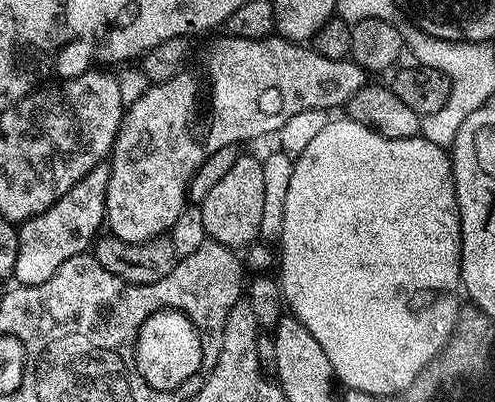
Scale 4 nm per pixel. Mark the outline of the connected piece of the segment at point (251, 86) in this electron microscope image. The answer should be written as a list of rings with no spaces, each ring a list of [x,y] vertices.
[[[228,35],[222,36],[223,39],[214,47],[209,58],[205,61],[205,73],[209,76],[209,105],[197,105],[197,101],[193,97],[189,97],[189,93],[193,93],[197,89],[197,81],[193,77],[186,78],[180,75],[171,79],[169,82],[161,84],[150,84],[144,95],[133,105],[128,106],[125,116],[121,118],[121,126],[117,132],[117,138],[113,144],[113,152],[109,161],[109,182],[107,183],[107,199],[105,200],[105,219],[107,229],[112,236],[123,239],[129,244],[141,244],[144,241],[150,241],[156,237],[164,237],[168,234],[169,228],[175,223],[175,219],[179,219],[179,215],[187,208],[187,190],[189,180],[193,177],[193,172],[199,168],[203,162],[211,155],[215,155],[215,151],[219,151],[228,145],[240,146],[240,141],[253,141],[256,137],[265,137],[268,133],[277,133],[292,117],[297,117],[300,113],[309,113],[312,109],[333,109],[336,105],[344,106],[351,99],[351,95],[355,95],[355,91],[359,91],[367,84],[366,70],[358,67],[352,59],[344,61],[332,61],[323,55],[319,55],[317,50],[312,47],[306,47],[304,44],[296,41],[289,41],[286,37],[278,37],[276,35],[265,37],[261,41],[253,39],[239,39]]]

